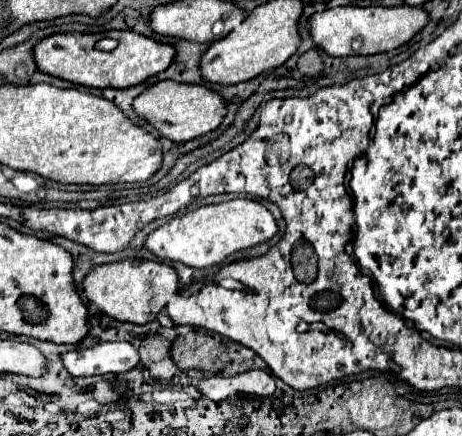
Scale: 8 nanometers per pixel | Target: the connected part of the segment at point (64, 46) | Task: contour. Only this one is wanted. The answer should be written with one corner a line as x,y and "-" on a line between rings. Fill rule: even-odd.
70,31
70,33
56,33
40,39
38,45
32,49
32,55
42,73
48,73
84,87
126,89
164,71
172,61
172,47
166,43
158,43
154,39
142,37
134,31
112,31
112,33
96,33
96,35
-
104,37
116,39
118,47
114,51
98,51
94,43

